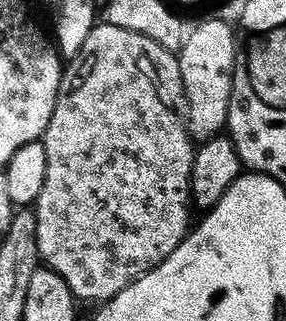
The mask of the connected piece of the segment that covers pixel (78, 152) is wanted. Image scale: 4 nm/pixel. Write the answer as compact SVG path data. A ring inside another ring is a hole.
M105 21L95 22L94 28L84 37L84 45L75 55L69 56L62 72L60 89L56 97L56 105L52 109L52 117L48 121L48 129L43 133L41 143L48 157L48 170L44 173L44 186L40 188L40 197L32 205L36 217L36 245L39 260L51 267L60 277L64 277L64 285L74 294L75 300L93 305L101 305L115 299L129 283L135 283L144 273L148 273L156 265L160 265L182 244L192 227L190 211L190 170L196 150L195 140L190 137L190 128L186 126L186 94L184 81L180 77L180 65L175 52L164 45L157 44L144 33L133 32Z

